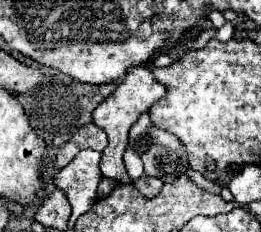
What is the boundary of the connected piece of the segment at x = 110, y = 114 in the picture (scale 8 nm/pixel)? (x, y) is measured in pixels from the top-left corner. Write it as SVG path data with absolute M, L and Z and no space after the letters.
M140 65L140 67L132 67L126 73L126 79L116 87L116 93L112 93L112 97L108 97L108 101L104 101L104 105L96 107L94 123L100 129L104 129L108 135L108 147L102 151L102 159L100 159L100 171L104 177L114 179L118 183L130 183L132 181L130 175L126 173L126 167L122 161L122 155L128 147L128 131L136 123L136 119L144 111L148 111L164 93L166 93L166 87L156 81L156 77L152 75L152 69Z

